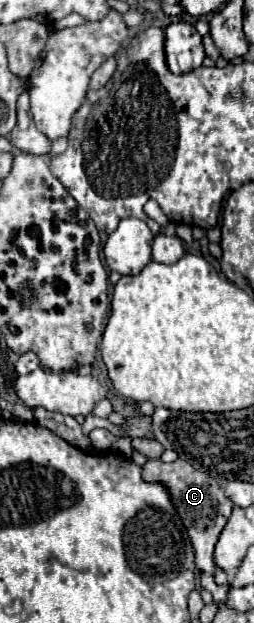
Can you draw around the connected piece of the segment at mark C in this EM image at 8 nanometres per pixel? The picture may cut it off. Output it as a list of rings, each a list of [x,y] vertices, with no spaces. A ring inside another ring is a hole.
[[[149,459],[143,465],[141,475],[143,475],[143,481],[161,483],[167,487],[173,507],[177,509],[177,513],[189,533],[189,539],[191,539],[191,545],[195,551],[197,569],[201,569],[205,573],[215,573],[217,571],[217,567],[213,563],[215,543],[217,543],[217,539],[231,515],[231,509],[233,509],[233,503],[225,497],[223,489],[217,485],[217,481],[209,473],[197,471],[191,463],[187,463],[183,459],[177,459],[173,463],[163,463],[161,459]]]

